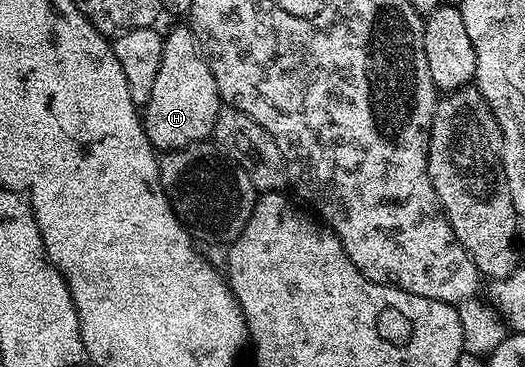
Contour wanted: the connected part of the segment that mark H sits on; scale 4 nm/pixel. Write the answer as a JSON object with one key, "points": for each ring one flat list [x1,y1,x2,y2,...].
{"points":[[186,25,175,31,167,30,160,69,152,85,152,93,144,104,144,126,150,144,165,153,209,140,214,133,219,106,216,77,212,77,212,69,208,69,208,61,198,47,198,38]]}

